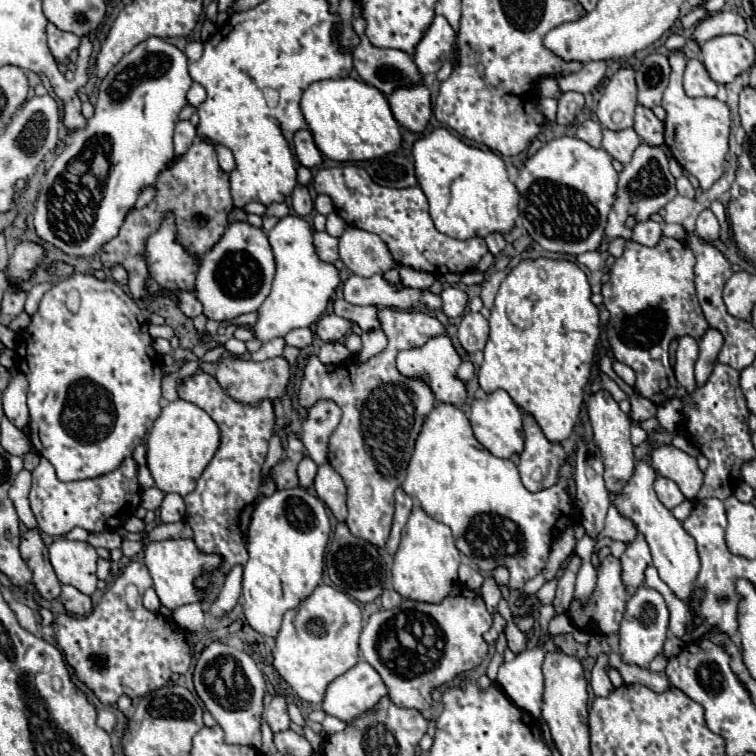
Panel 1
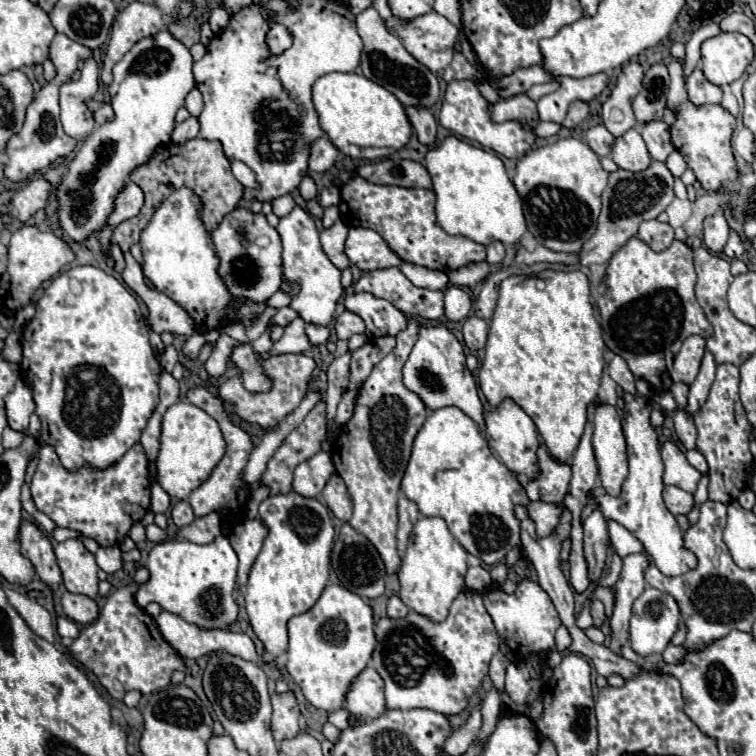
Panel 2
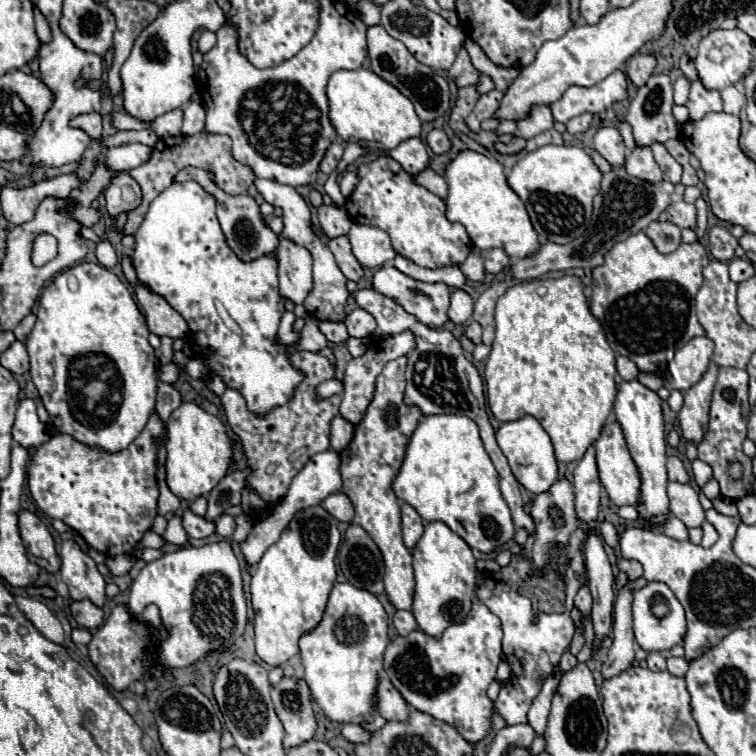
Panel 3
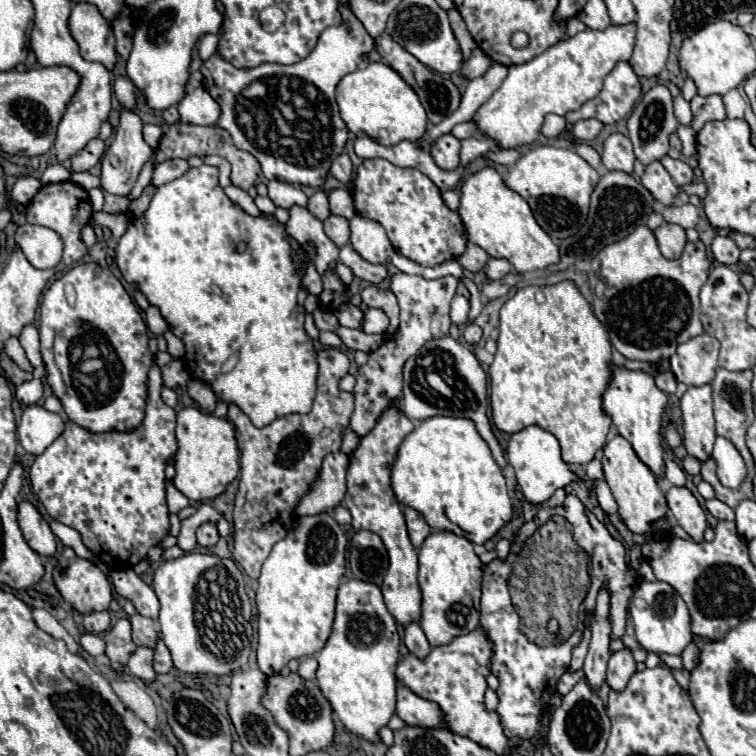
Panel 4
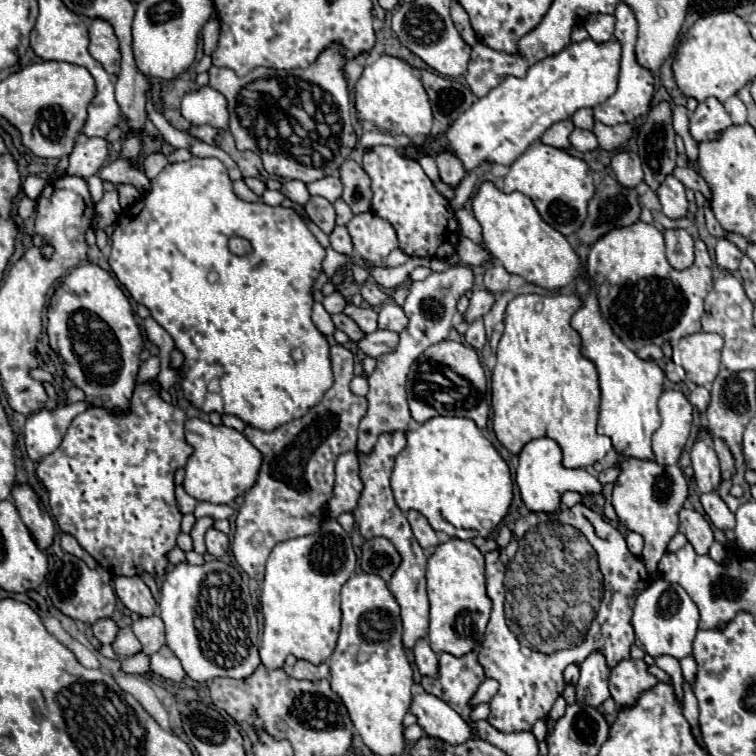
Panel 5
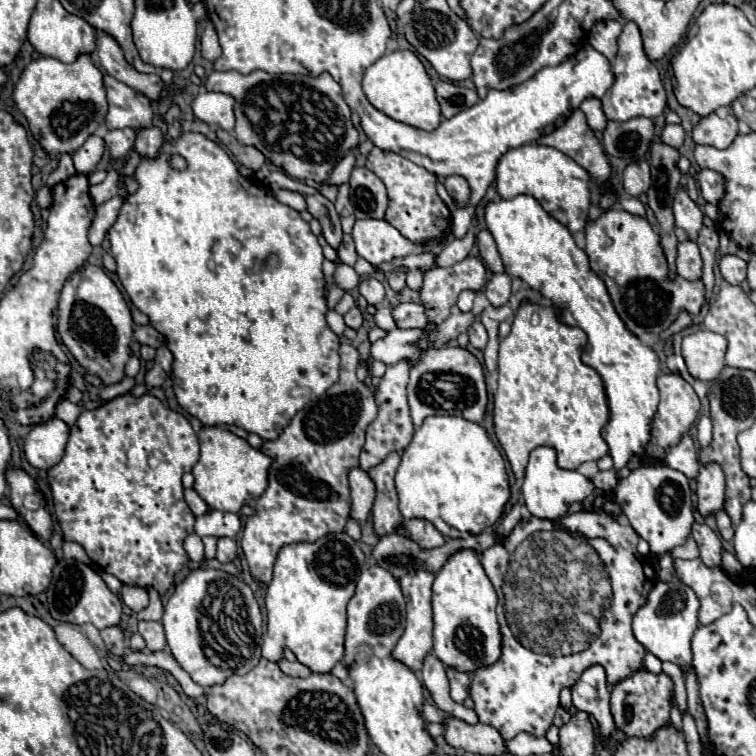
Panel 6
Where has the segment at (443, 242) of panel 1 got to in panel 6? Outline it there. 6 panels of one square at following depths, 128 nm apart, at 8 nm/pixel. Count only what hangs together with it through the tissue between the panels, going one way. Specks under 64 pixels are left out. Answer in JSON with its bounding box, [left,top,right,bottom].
[366,148,450,242]

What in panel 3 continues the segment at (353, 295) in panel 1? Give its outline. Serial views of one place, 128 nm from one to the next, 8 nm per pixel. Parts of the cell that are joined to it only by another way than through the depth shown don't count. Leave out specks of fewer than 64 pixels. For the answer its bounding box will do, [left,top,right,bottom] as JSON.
[372,264,450,328]

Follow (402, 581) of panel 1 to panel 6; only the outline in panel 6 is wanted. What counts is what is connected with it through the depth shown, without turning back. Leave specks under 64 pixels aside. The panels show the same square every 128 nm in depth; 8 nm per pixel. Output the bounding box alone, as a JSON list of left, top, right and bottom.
[432,550,500,674]

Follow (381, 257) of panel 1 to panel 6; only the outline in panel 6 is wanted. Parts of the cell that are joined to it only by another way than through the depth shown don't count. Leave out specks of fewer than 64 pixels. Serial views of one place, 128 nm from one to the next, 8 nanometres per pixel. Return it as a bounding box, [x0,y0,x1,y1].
[352,218,454,266]

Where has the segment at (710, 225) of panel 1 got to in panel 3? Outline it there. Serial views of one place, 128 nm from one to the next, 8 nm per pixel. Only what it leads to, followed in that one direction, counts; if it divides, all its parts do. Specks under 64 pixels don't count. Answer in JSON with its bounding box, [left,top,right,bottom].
[708,224,738,262]

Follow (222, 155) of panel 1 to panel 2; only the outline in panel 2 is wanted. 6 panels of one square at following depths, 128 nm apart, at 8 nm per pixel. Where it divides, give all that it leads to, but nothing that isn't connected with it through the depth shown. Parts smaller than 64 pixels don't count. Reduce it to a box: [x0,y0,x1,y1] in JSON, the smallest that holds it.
[230,160,256,188]

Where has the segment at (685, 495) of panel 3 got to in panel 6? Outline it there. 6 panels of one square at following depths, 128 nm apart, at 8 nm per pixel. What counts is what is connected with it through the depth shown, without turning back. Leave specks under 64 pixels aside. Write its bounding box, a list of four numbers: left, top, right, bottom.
[692,524,722,566]

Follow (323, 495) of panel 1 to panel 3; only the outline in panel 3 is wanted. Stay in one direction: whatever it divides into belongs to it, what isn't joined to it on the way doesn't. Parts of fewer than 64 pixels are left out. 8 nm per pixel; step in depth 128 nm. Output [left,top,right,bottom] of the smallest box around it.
[322,492,354,522]

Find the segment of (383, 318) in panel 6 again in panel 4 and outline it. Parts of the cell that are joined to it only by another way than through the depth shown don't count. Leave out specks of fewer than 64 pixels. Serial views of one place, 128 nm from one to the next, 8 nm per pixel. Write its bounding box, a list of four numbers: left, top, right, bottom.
[336,304,362,328]

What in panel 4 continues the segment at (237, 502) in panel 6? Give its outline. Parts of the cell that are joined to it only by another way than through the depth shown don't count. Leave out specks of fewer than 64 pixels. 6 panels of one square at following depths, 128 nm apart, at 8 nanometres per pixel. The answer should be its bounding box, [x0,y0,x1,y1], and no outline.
[174,408,240,502]

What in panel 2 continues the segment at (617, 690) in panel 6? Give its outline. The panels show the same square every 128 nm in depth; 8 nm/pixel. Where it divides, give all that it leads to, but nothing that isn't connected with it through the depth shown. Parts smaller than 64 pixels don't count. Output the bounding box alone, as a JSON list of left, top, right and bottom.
[610,552,652,652]

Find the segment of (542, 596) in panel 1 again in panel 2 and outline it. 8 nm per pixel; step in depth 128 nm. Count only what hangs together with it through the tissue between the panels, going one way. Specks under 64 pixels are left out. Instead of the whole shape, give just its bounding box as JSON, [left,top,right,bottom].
[581,394,696,576]

